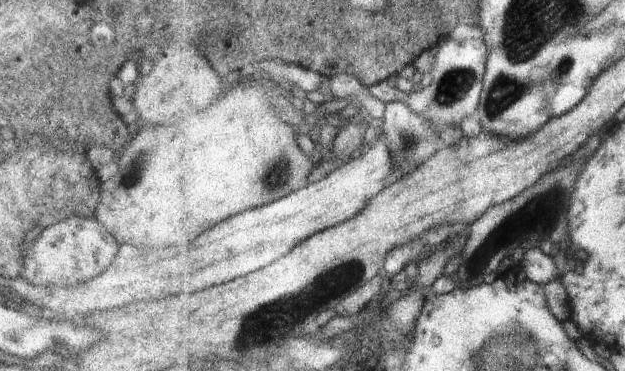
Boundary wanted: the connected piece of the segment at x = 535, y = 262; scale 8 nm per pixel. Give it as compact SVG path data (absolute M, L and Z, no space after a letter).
M536 245L527 248L526 257L520 266L535 284L546 285L560 277L558 265L554 263L553 253L547 255Z

